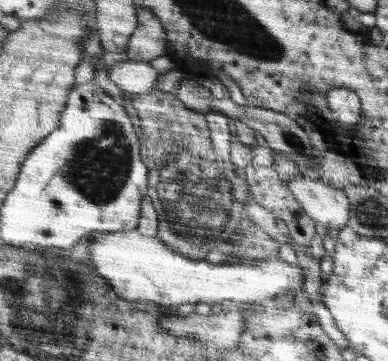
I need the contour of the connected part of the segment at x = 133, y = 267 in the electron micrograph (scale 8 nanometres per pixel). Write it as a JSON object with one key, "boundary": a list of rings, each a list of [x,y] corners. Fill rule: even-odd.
{"boundary":[[[138,229],[126,232],[98,232],[90,236],[93,242],[93,269],[110,281],[114,290],[127,301],[156,301],[170,305],[183,305],[184,303],[205,302],[210,305],[222,303],[224,305],[245,304],[261,302],[283,293],[295,295],[297,289],[306,286],[303,279],[303,270],[296,264],[288,264],[280,258],[264,259],[261,262],[235,262],[215,264],[207,260],[191,259],[182,252],[175,251],[158,237],[143,235]]]}

